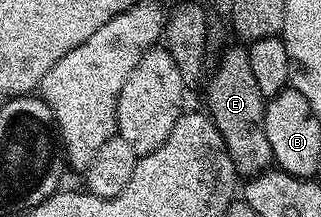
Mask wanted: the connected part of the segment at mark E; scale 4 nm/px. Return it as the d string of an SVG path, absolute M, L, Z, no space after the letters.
M234 43L231 49L223 51L222 58L218 61L218 70L212 75L209 74L205 89L205 108L224 139L235 174L239 178L249 179L266 172L274 160L268 135L264 131L267 98L262 96L260 87L256 87L256 78L252 76L252 63L248 63L248 52L241 44Z

